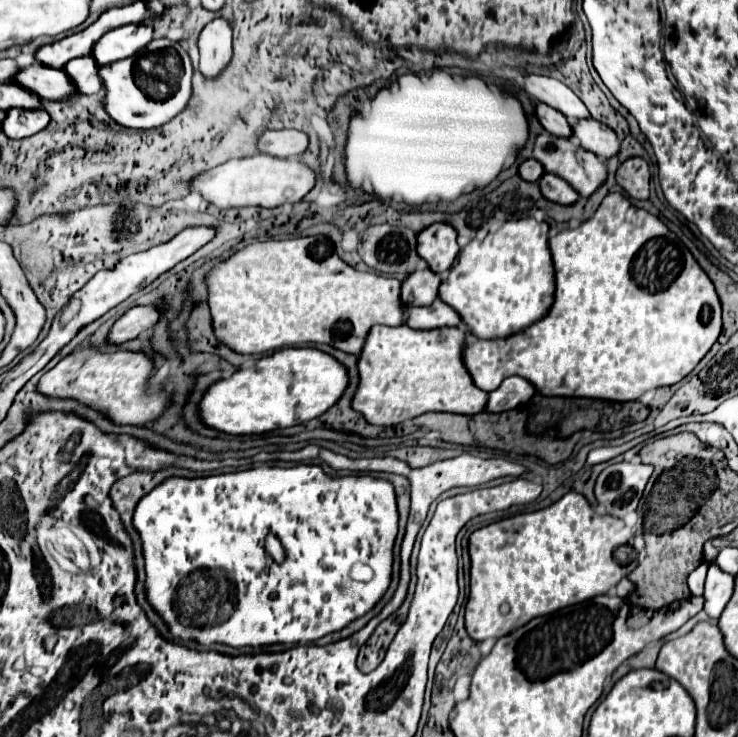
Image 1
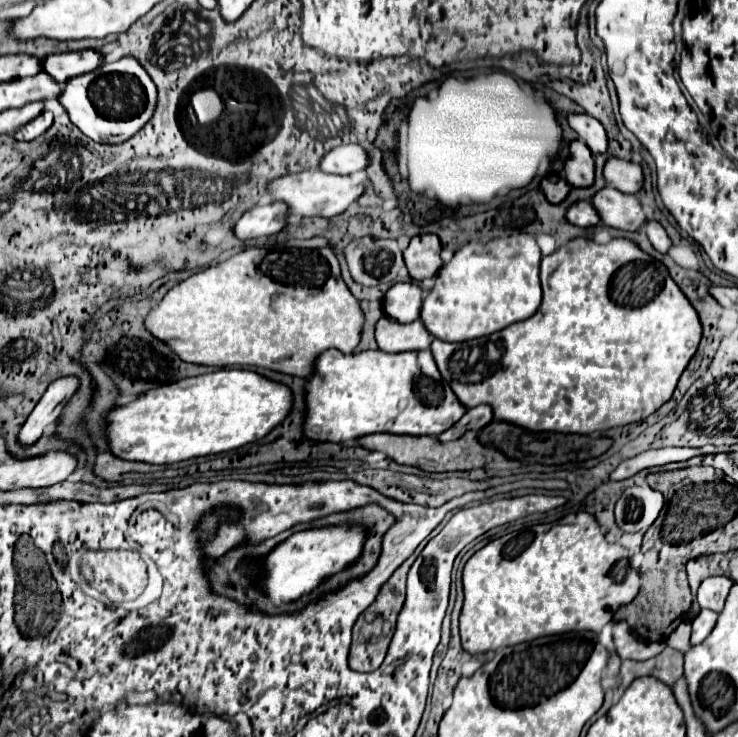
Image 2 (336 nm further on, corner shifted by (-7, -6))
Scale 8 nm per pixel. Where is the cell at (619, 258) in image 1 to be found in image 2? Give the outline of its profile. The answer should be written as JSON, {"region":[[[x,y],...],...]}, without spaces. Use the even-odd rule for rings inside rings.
{"region":[[[574,238],[566,246],[560,246],[554,254],[544,256],[540,264],[540,282],[542,282],[542,304],[536,310],[534,316],[514,322],[512,326],[494,332],[484,338],[468,340],[468,342],[442,342],[434,340],[430,346],[430,352],[438,364],[438,370],[442,378],[450,384],[452,392],[464,404],[464,408],[474,408],[478,404],[488,404],[494,412],[494,420],[508,422],[514,426],[520,426],[530,432],[564,432],[564,434],[592,434],[596,430],[608,430],[614,426],[626,426],[632,422],[646,420],[652,412],[656,412],[664,402],[672,398],[672,392],[678,384],[680,374],[692,360],[694,352],[698,350],[700,338],[702,338],[702,326],[698,320],[696,310],[688,302],[688,298],[680,292],[680,288],[670,278],[668,270],[662,266],[662,262],[650,258],[646,252],[642,252],[634,242],[626,238],[614,238],[608,244],[596,244],[588,238]]]}

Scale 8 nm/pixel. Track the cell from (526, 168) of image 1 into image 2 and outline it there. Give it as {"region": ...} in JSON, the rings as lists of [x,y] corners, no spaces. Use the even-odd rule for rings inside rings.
{"region":[[[548,174],[542,180],[542,190],[544,190],[544,194],[546,194],[550,204],[560,204],[568,196],[570,184],[562,176],[558,176],[558,174]]]}

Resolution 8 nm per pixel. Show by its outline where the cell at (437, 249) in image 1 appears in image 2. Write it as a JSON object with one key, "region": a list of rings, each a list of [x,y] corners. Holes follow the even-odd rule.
{"region":[[[434,234],[414,236],[402,256],[410,278],[418,282],[424,278],[432,278],[442,268],[440,240]]]}

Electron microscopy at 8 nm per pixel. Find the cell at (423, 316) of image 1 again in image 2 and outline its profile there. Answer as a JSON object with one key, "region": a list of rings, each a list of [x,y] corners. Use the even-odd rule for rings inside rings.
{"region":[[[380,318],[374,326],[376,344],[382,352],[406,352],[406,350],[426,350],[432,344],[432,336],[420,324],[420,320],[414,320],[410,324],[398,324],[388,318]]]}

